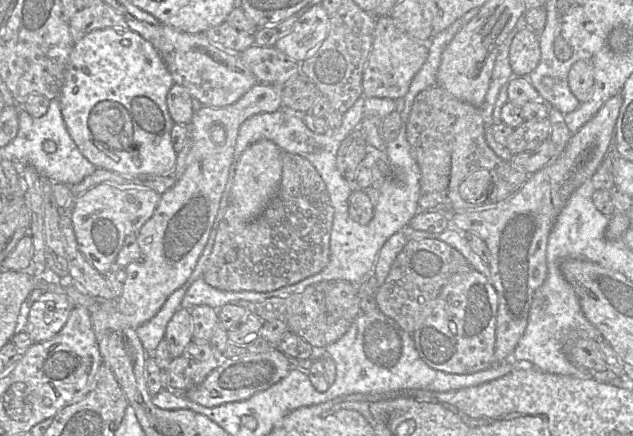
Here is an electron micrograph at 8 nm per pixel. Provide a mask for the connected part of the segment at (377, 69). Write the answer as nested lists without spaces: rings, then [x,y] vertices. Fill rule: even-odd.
[[[390,16],[377,18],[371,52],[363,72],[363,97],[399,101],[421,69],[428,55],[428,43],[412,38],[397,27]]]

